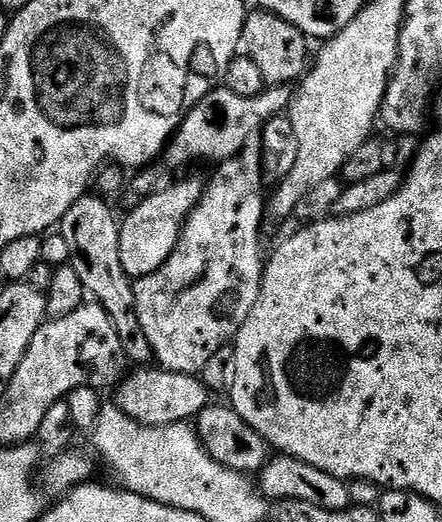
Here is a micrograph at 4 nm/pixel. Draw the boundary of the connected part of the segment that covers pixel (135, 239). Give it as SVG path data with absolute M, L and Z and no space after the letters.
M184 180L181 184L175 182L169 183L160 189L159 192L153 192L150 196L145 196L139 201L140 204L128 217L123 217L120 226L120 249L122 250L122 266L126 274L130 277L145 276L154 274L170 258L178 238L182 234L184 224L188 220L188 215L194 210L194 206L200 201L200 195L204 193L205 181Z

